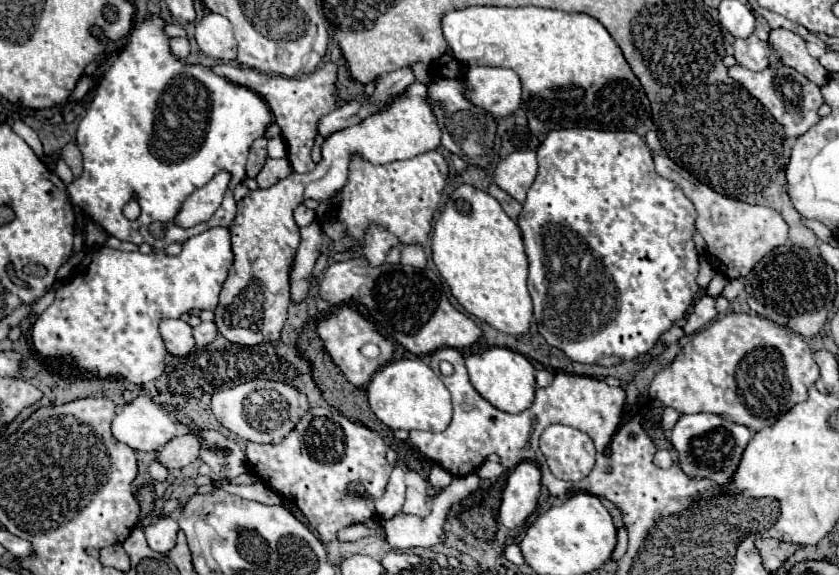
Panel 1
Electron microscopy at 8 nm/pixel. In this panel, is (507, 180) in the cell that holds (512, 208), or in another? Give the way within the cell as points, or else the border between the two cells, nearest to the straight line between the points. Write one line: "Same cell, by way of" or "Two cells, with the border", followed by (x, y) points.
Two cells, with the border (493, 182), (497, 187), (500, 187), (505, 193), (508, 193), (513, 199), (522, 204)

